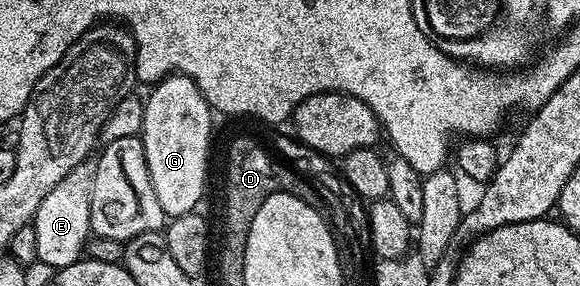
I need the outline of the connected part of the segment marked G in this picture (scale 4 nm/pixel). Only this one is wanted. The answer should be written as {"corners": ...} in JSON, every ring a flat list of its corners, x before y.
{"corners":[[174,73,162,79,151,90,143,103,144,124,140,137,156,198,171,219,191,214,198,208,208,172,214,112,194,79,182,74]]}

